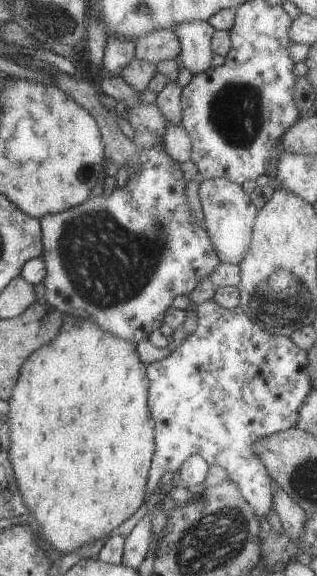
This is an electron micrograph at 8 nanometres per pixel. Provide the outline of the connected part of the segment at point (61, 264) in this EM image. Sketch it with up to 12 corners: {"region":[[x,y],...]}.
{"region":[[180,164],[39,218],[43,300],[137,344],[219,263]]}

